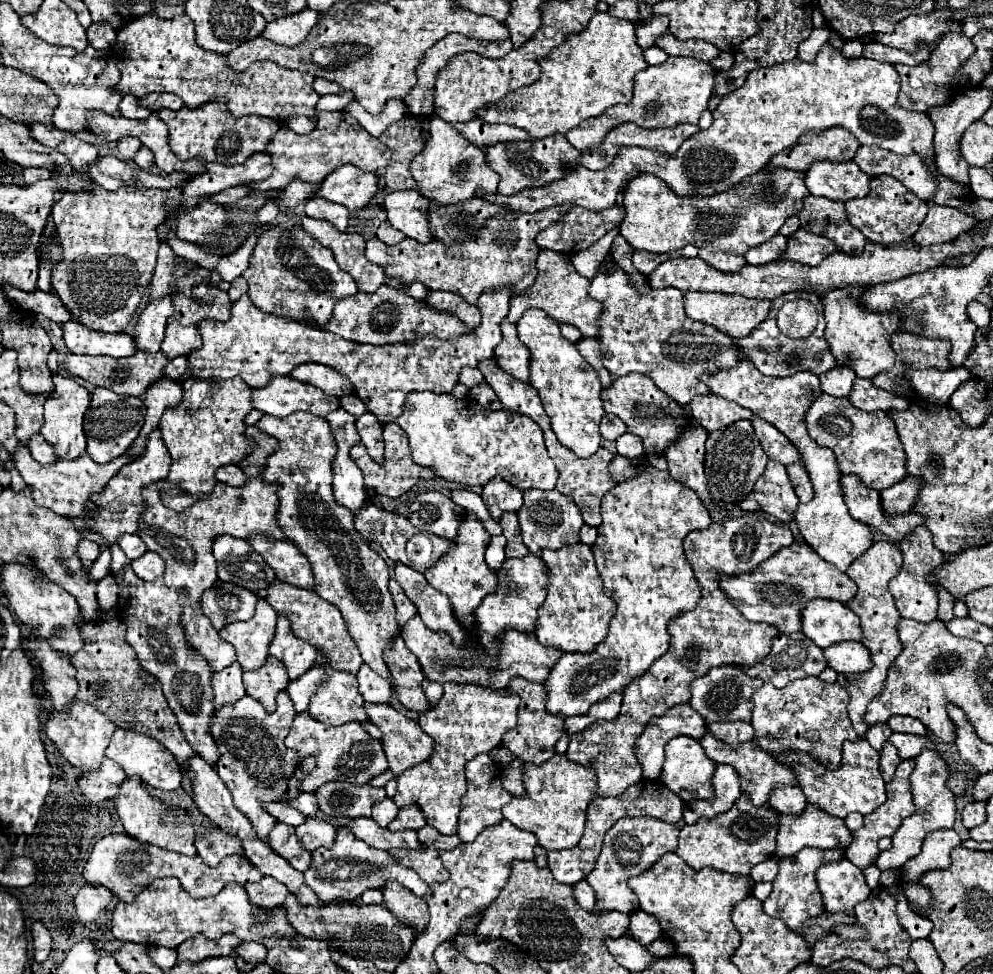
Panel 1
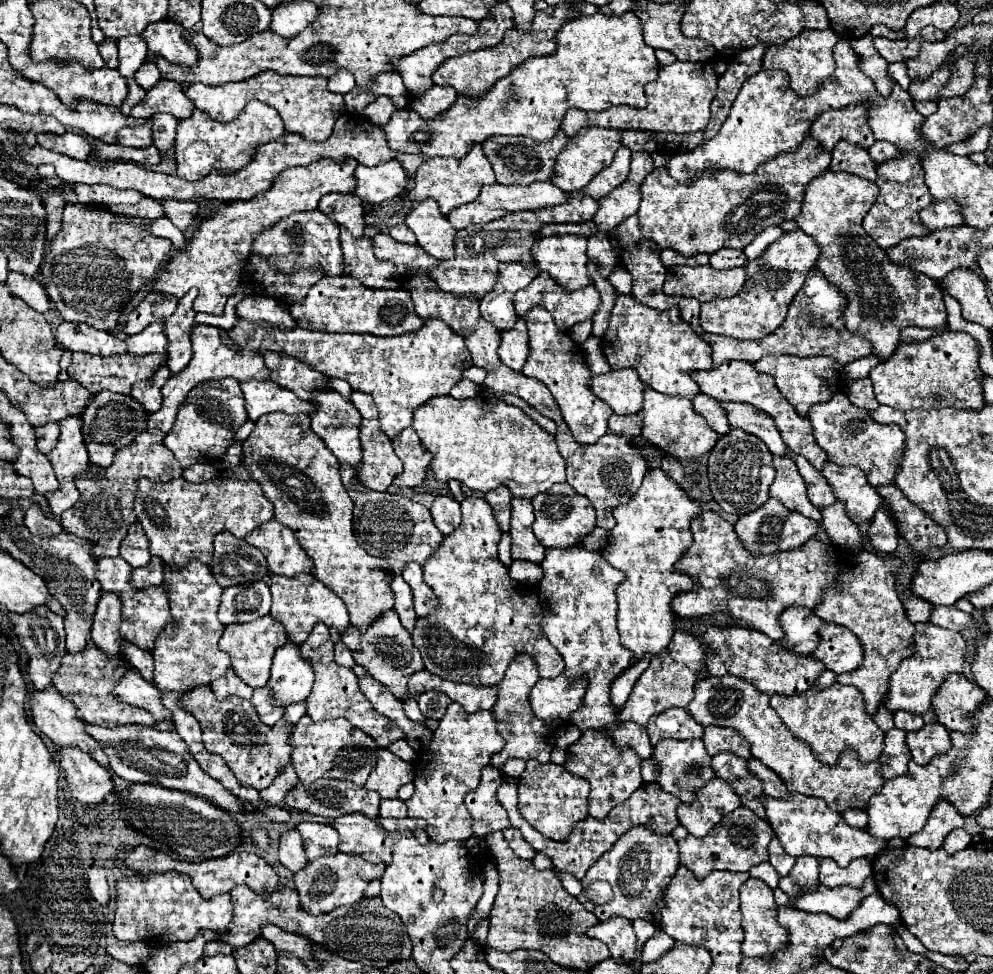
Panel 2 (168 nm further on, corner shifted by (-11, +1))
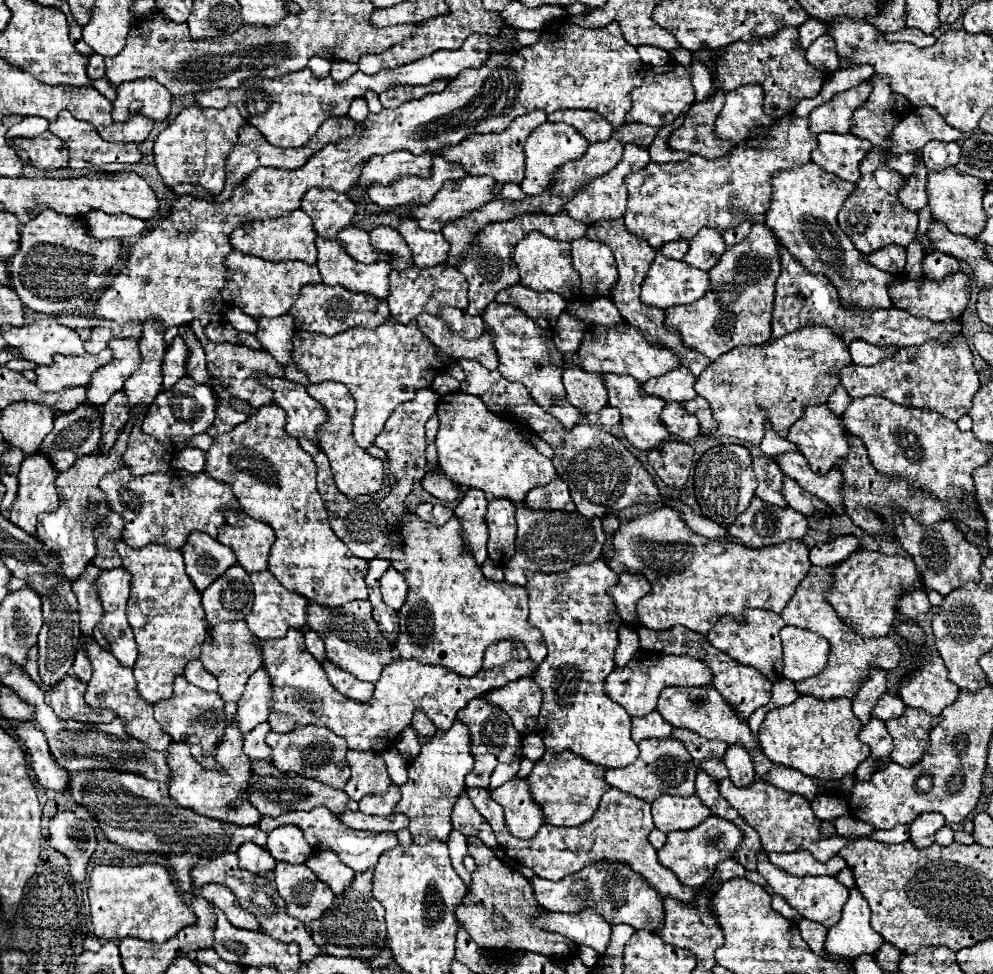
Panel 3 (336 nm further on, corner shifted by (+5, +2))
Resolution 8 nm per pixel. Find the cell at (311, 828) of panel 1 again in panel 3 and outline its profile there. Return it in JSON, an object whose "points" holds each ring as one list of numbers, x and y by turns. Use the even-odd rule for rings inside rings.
{"points":[[282,825,268,835,268,851,276,861,286,863,304,863,312,855,304,833,292,825]]}

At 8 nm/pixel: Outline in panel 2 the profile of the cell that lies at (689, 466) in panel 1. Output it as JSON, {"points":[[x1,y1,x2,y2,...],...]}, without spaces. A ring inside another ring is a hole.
{"points":[[646,388,644,392,644,426,642,426,642,436,652,442,656,448,660,448,666,454,676,456,678,460,696,460,706,456,712,446,718,440,718,434,708,426,704,416,700,416,692,402,688,398,678,398,678,396,666,396,660,394,652,388]]}

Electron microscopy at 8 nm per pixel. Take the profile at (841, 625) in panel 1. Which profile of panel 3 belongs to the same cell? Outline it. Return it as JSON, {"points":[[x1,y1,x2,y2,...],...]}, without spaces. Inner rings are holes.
{"points":[[746,609,744,623,738,623,730,615,724,615,710,629,706,639,710,645,714,645,716,649,730,655,734,661,758,669,768,681,774,683,774,681,782,679,782,643,780,643,780,629,782,627,784,627,784,621,778,613,760,611,760,609]]}

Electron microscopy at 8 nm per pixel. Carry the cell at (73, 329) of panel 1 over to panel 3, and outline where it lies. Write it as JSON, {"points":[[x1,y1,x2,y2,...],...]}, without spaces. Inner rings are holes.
{"points":[[38,319,38,321,32,321,32,323,24,323,22,327,4,325,2,335,6,339,4,353,10,359,26,359,26,361,32,361,36,365,52,363,52,357,56,353,64,353,64,355,84,353,84,341,78,337,78,333,60,325,56,319]]}

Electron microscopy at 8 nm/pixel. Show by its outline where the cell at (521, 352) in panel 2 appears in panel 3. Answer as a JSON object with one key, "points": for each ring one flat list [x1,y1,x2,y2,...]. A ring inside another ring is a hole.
{"points":[[420,313,416,317,416,325,422,335,436,347,436,353,442,357,444,363,476,359,486,369,498,367,498,355,492,347,492,335,488,335,488,331,478,339,464,339,452,333,442,319,428,313]]}

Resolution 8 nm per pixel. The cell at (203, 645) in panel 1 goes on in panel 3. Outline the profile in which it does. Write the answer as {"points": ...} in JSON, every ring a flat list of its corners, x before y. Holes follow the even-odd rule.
{"points":[[116,541,114,547,122,557,122,569,132,577,128,623,138,645,134,677,142,699,154,705,172,695,174,677,184,675,186,663,200,657,200,647,206,635,200,593,192,587,178,549,166,545,144,545,132,549,124,541]]}

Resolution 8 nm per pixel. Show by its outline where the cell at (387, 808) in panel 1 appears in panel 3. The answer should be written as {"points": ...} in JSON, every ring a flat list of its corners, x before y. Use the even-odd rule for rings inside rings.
{"points":[[390,785,390,789,386,793,380,795,366,795,358,801,358,809,366,815,382,815,388,817,392,815,396,803,400,801,400,789,396,785]]}

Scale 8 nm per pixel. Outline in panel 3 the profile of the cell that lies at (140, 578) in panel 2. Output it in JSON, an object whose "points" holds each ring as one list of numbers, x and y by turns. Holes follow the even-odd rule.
{"points":[[124,569,102,571,100,577,96,579,96,587,98,587,98,595,102,599,104,615,102,615,100,623,96,625,92,637,98,641,98,645,102,645,106,651,110,651,124,667,134,667,138,651,136,651,136,641,134,641,132,629,128,627,128,619,126,619,126,603,128,603,128,593,130,593,128,573]]}

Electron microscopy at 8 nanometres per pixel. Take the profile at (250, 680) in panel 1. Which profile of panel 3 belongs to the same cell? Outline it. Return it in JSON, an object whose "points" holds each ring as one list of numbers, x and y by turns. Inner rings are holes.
{"points":[[226,703,224,713,226,713,226,721,230,725,228,725,228,729,224,729,224,735,220,737,220,743,216,747,216,757,220,757,220,767,224,771,204,769,196,759,192,759,186,743,170,743,170,747,166,749,166,753,168,753,166,761,168,761,170,775,172,775,172,779,168,783,168,793,172,795,172,799,178,801,180,807,188,807,200,815,228,821,234,825,258,825,262,815,256,811,256,807,252,807,252,803,240,803,238,807,232,807,232,803,246,789,250,771,248,771,248,757,242,751,244,737,240,735,240,731,236,731,236,705]]}

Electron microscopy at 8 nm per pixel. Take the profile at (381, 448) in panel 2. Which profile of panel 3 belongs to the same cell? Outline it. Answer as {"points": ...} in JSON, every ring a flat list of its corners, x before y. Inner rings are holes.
{"points":[[312,383,308,385,308,395,312,395,326,411,328,419,318,427,318,447,326,453,332,475,336,481,336,487,348,497,356,499,358,495,372,495,382,487,384,481,384,461,370,457,362,447,356,445,352,439,352,411,354,411,354,399,348,387,342,383]]}

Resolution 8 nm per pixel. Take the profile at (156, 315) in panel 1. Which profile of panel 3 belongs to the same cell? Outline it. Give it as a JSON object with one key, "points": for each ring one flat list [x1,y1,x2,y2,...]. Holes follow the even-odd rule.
{"points":[[112,339,108,347,112,349,112,361,98,367,88,385,86,403,94,407,102,407,116,391,122,391,128,375,136,371,136,365,140,365,140,349,136,339]]}

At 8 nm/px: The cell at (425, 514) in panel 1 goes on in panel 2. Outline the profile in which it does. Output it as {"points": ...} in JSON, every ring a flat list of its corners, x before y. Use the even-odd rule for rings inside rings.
{"points":[[440,494,440,496,434,498,434,504,430,508,430,514,432,514,432,520,434,520,436,528,442,534,454,532,454,528,458,528,460,526,460,520,462,520,460,502,456,502,448,494]]}

